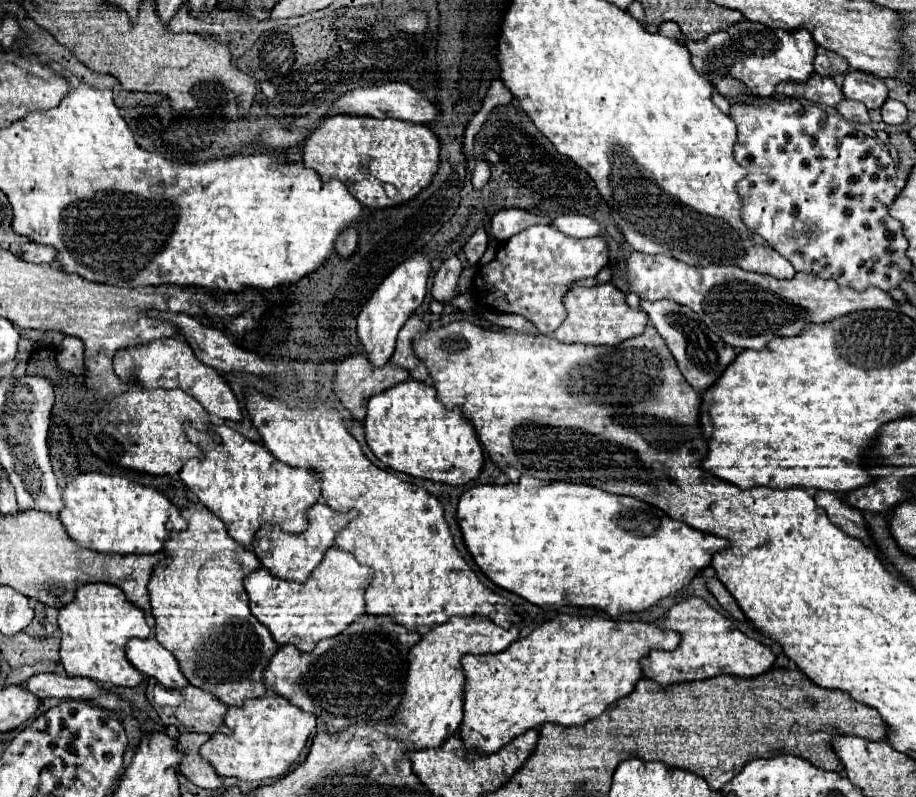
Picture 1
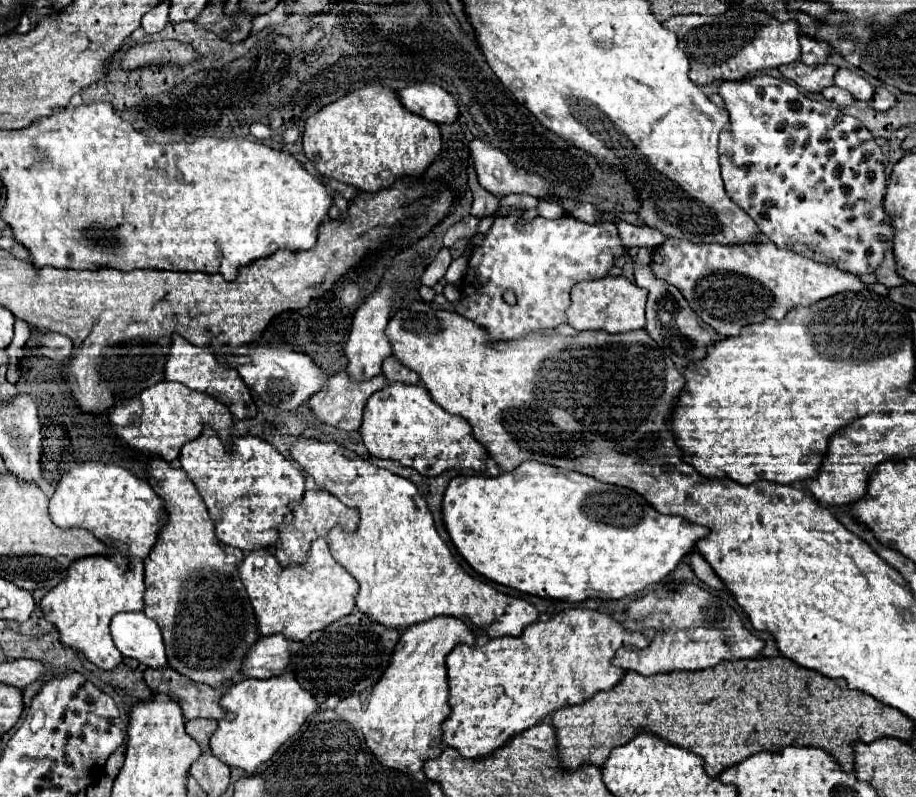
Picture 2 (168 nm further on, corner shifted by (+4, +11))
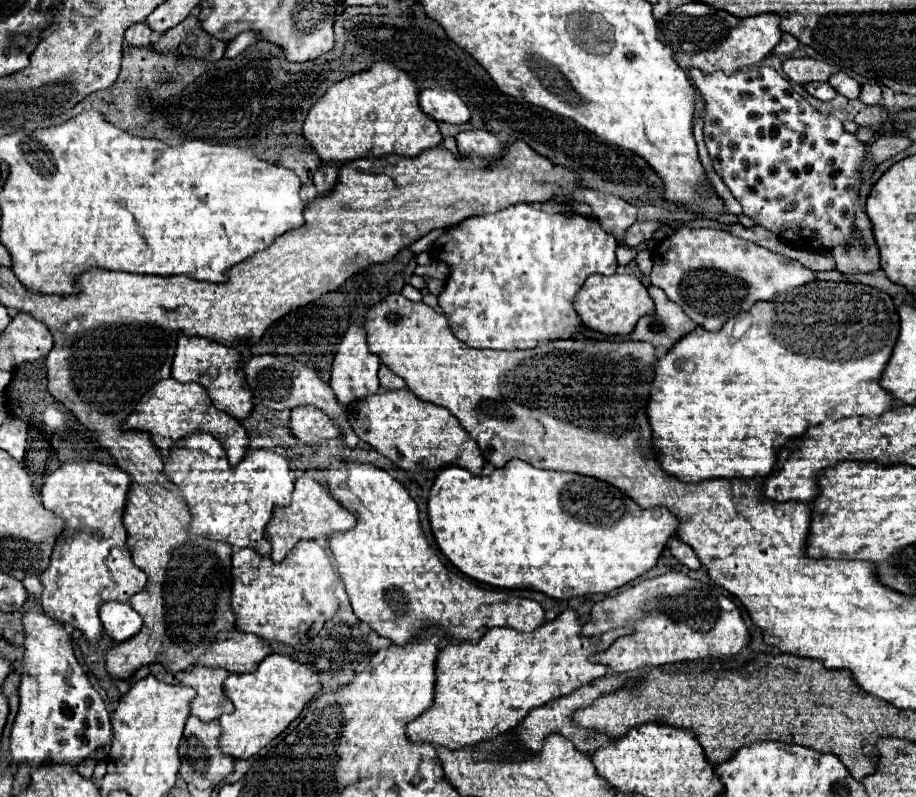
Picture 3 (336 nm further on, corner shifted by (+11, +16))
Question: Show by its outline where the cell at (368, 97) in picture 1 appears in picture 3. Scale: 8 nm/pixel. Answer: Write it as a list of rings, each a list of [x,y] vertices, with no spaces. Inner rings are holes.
[[[425,88],[419,92],[419,108],[433,116],[437,122],[463,124],[469,120],[469,108],[465,102],[451,90],[443,88]]]

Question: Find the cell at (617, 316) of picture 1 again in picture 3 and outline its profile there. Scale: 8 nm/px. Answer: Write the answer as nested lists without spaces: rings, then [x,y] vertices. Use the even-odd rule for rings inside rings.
[[[593,274],[577,292],[573,308],[587,328],[607,336],[627,336],[633,332],[637,320],[653,310],[653,300],[647,294],[647,288],[631,274]]]

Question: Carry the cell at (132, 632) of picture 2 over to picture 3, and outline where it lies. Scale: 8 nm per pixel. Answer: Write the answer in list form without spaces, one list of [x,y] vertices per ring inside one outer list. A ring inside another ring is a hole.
[[[107,602],[99,608],[99,618],[107,636],[111,636],[117,644],[133,638],[141,626],[141,616],[131,608],[129,602]]]

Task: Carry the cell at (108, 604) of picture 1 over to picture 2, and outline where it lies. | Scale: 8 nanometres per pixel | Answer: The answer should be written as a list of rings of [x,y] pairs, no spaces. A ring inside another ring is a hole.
[[[86,461],[58,481],[50,499],[50,519],[58,527],[84,527],[112,549],[110,555],[74,561],[66,579],[44,595],[40,607],[44,617],[58,627],[66,647],[80,649],[100,669],[114,669],[122,661],[122,653],[116,649],[108,625],[116,613],[142,611],[144,607],[144,557],[140,555],[150,553],[160,527],[166,523],[162,501],[146,481],[130,471]]]

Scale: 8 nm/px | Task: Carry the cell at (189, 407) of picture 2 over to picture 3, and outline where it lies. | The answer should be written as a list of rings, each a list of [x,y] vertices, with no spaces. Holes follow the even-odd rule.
[[[173,378],[161,380],[157,382],[151,390],[147,390],[143,394],[143,398],[137,402],[135,410],[127,416],[127,420],[121,424],[123,430],[139,430],[139,432],[147,432],[153,440],[153,444],[163,450],[163,454],[169,454],[169,448],[173,448],[173,444],[183,438],[189,436],[191,432],[211,432],[215,434],[217,440],[227,444],[227,456],[229,456],[229,464],[235,466],[247,452],[249,448],[249,438],[245,428],[239,424],[237,418],[217,410],[207,394],[207,390],[197,384],[197,382],[189,382],[189,384],[181,384]]]

